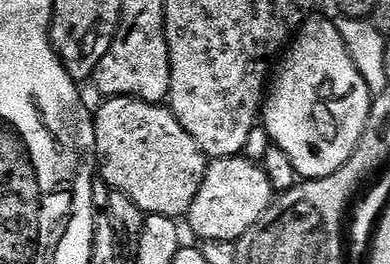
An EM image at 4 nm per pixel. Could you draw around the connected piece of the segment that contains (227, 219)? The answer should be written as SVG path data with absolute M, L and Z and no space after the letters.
M226 156L220 160L211 160L205 170L205 178L197 190L197 198L193 198L191 208L185 217L185 223L191 227L195 236L200 236L200 241L206 242L238 242L265 213L273 207L273 191L269 178L260 165L248 160L246 156Z

